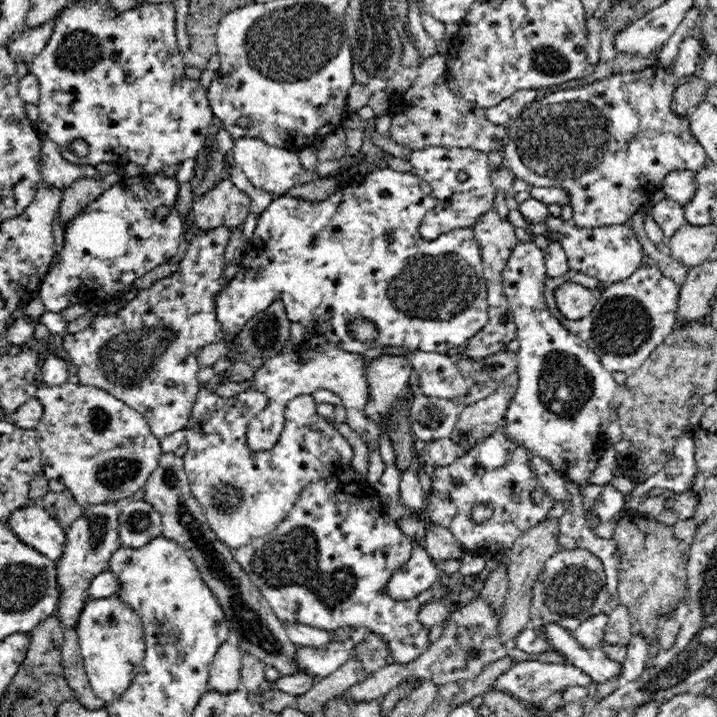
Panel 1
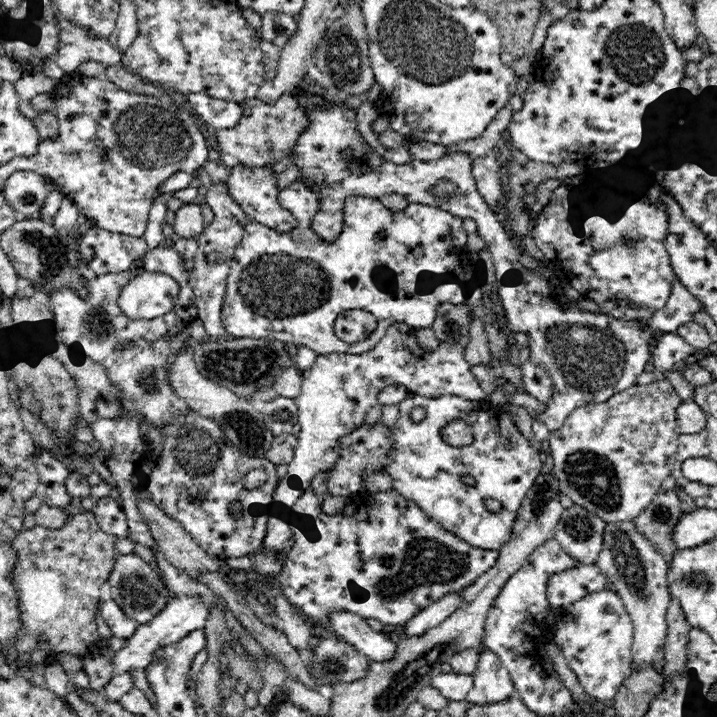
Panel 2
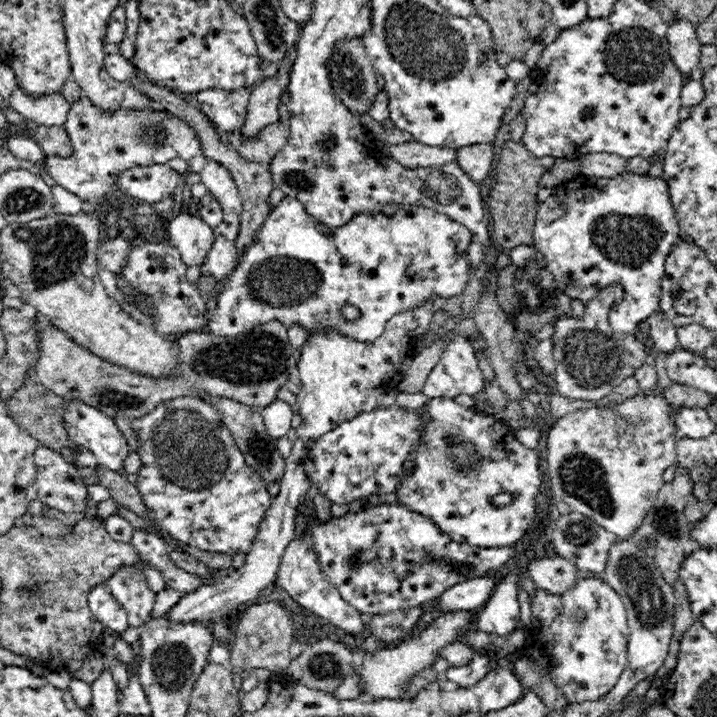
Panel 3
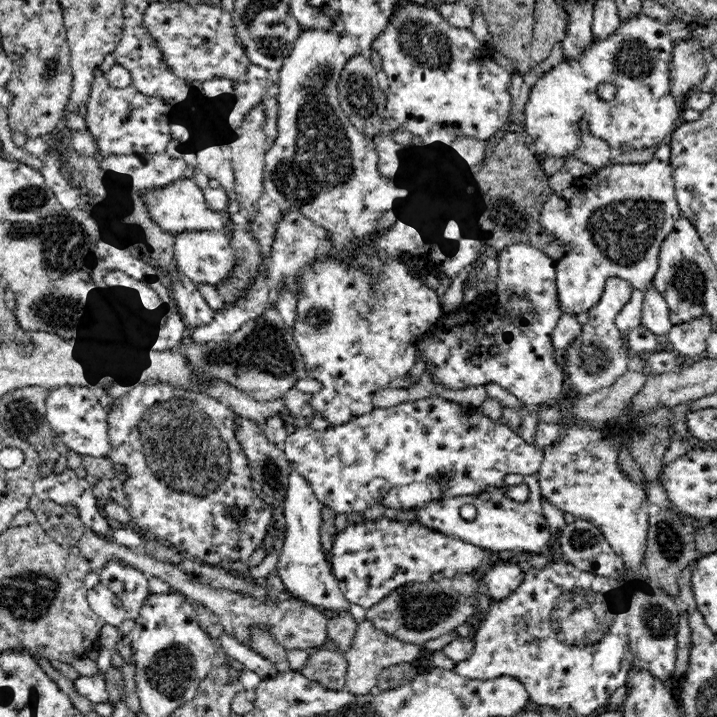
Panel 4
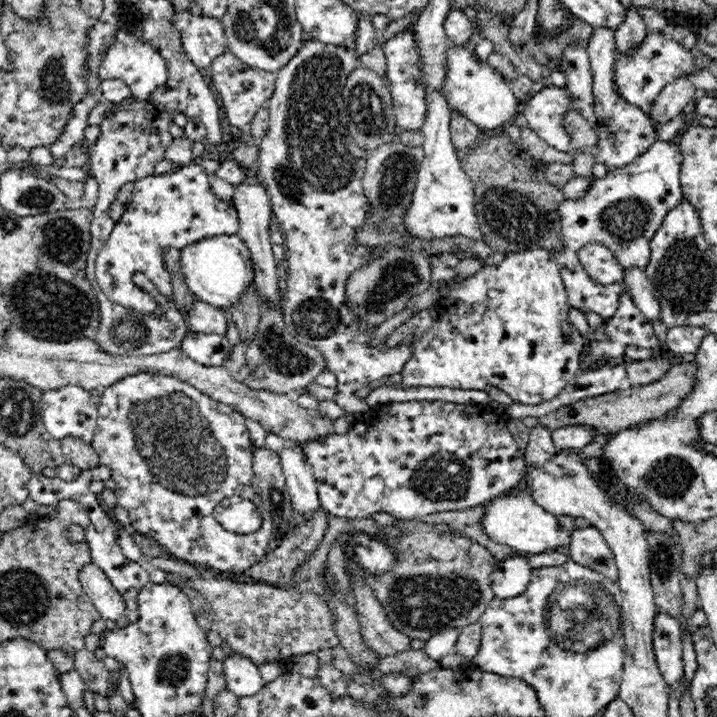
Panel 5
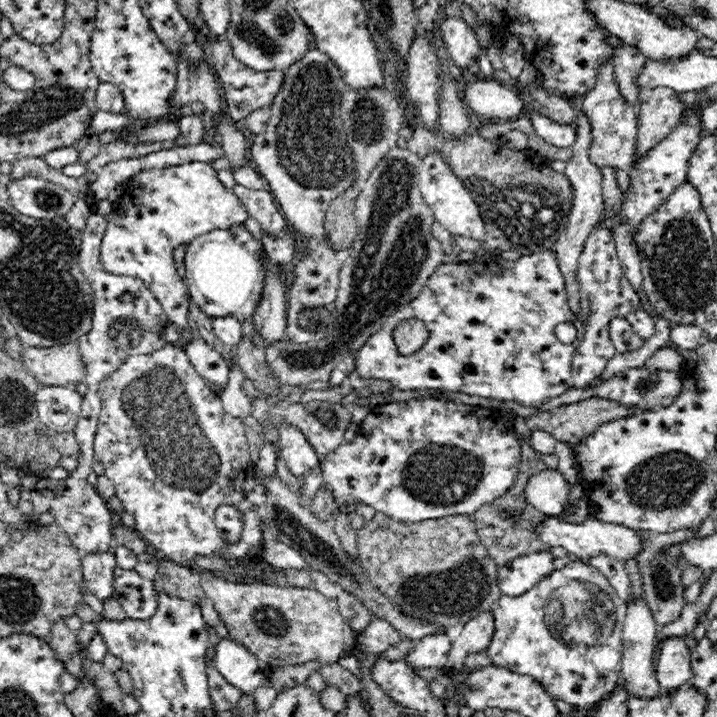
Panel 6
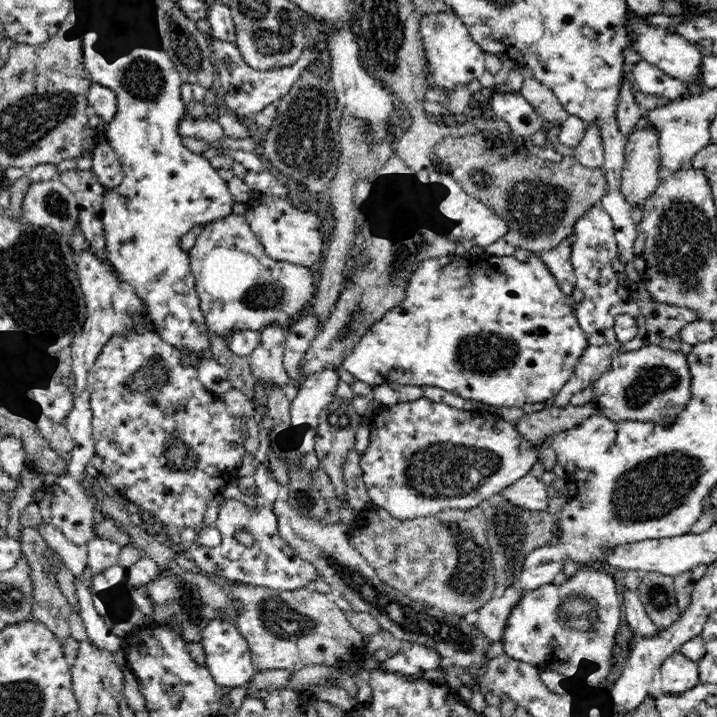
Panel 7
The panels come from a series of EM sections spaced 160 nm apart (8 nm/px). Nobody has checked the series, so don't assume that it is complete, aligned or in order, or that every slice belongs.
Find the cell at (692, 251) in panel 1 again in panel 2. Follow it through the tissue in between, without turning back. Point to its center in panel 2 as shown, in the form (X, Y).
(47, 256)

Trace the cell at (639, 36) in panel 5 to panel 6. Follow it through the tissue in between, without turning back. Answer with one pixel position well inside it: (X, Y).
(628, 63)

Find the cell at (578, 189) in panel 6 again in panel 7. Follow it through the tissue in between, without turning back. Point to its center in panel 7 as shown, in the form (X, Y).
(557, 260)

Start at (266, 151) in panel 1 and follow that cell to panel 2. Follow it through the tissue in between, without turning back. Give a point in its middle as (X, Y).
(590, 356)

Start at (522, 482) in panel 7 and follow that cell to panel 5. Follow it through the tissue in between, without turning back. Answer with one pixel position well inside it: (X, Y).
(564, 486)

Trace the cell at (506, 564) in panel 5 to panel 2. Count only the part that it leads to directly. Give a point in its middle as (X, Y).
(427, 619)

